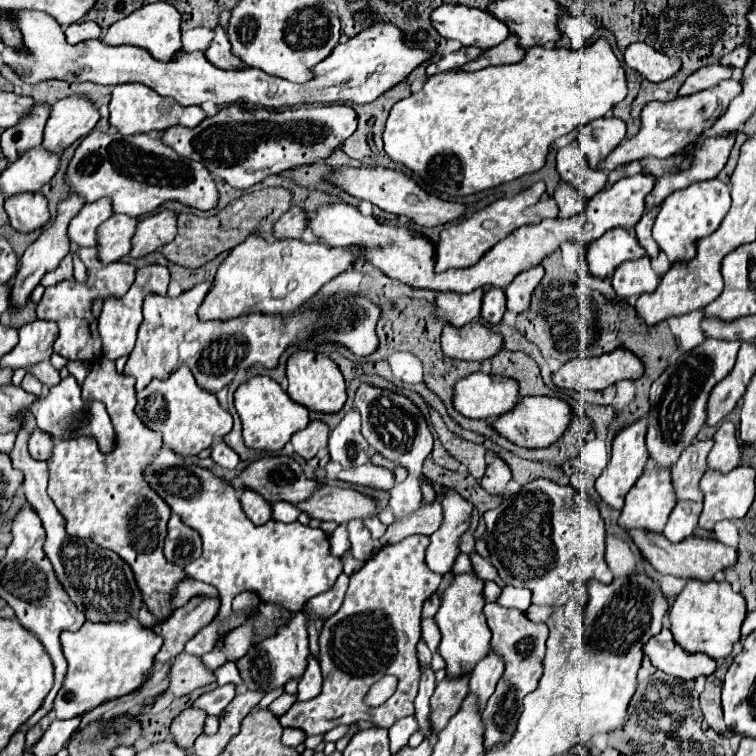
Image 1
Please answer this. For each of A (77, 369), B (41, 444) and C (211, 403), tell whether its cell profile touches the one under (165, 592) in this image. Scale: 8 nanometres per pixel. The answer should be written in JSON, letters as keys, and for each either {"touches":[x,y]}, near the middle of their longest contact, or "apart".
{"A":{"touches":[87,374]},"B":{"touches":[52,449]},"C":{"touches":[144,423]}}

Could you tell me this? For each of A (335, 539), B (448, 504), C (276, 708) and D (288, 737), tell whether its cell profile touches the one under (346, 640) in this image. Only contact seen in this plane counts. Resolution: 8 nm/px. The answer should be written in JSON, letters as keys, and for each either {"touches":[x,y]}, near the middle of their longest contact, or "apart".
{"A":"apart","B":{"touches":[425,559]},"C":{"touches":[287,710]},"D":{"touches":[297,729]}}

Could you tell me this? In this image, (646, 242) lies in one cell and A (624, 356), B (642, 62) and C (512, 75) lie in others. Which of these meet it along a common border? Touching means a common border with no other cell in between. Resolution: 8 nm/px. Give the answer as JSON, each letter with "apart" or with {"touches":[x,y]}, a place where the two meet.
{"A":"apart","B":"apart","C":"apart"}

